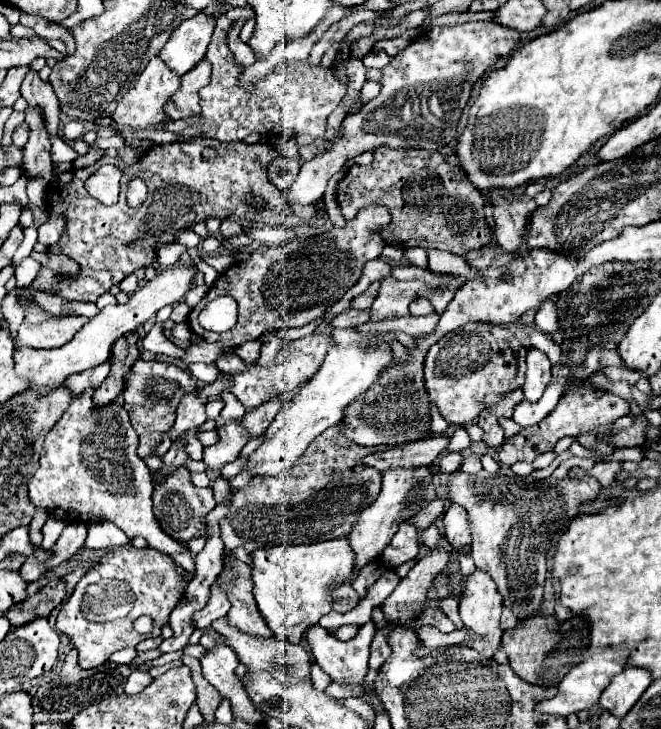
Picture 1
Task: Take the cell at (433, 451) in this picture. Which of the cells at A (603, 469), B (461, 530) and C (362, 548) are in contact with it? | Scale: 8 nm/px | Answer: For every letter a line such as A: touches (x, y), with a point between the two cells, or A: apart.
A: apart
B: apart
C: touches (405, 467)

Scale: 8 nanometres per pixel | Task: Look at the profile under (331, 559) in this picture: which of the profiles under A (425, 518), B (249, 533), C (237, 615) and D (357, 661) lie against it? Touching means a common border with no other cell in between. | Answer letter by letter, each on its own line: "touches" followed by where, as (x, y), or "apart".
A: apart
B: touches (297, 544)
C: touches (257, 605)
D: touches (307, 629)

